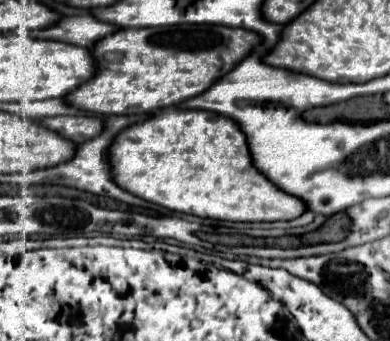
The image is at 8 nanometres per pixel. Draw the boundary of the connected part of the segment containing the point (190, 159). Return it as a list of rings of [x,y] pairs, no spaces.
[[[161,108],[161,112],[151,114],[143,122],[131,124],[129,128],[121,130],[107,150],[107,160],[113,172],[113,180],[117,180],[117,184],[121,184],[133,196],[159,204],[167,210],[195,214],[199,218],[233,222],[293,220],[305,212],[303,200],[279,190],[251,164],[249,146],[241,128],[231,118],[213,112]]]

